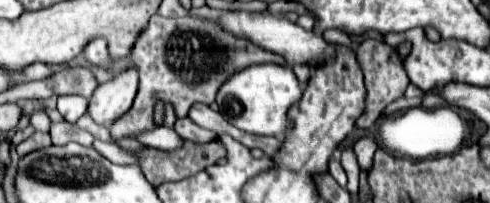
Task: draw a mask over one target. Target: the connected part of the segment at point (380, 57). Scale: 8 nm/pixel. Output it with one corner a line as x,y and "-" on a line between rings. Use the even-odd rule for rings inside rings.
365,38
361,42
361,46
357,48
357,58
361,62
363,74
371,74
371,84
369,84
369,98
371,98
371,108
365,110
365,114
359,120
359,126
373,126
377,122
377,118
381,118
385,106
397,98
401,98
405,94
405,88
409,84
409,76
405,72
405,66
401,62
401,58
397,56
395,48
387,46
381,40
375,38

